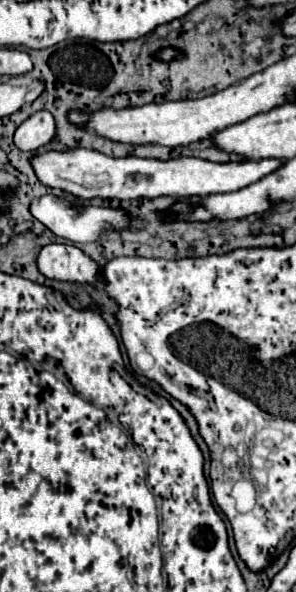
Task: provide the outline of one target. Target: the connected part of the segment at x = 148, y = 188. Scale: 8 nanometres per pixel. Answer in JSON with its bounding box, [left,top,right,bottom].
[31,149,279,199]

